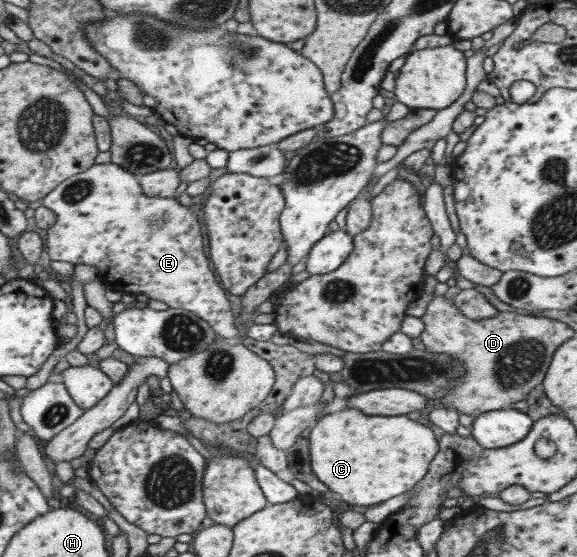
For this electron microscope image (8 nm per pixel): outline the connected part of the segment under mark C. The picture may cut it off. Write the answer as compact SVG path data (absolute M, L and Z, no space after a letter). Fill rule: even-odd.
M345 408L320 417L309 429L309 465L314 476L348 505L378 504L408 492L426 474L438 445L432 430L416 423L415 415L366 416L355 408Z

